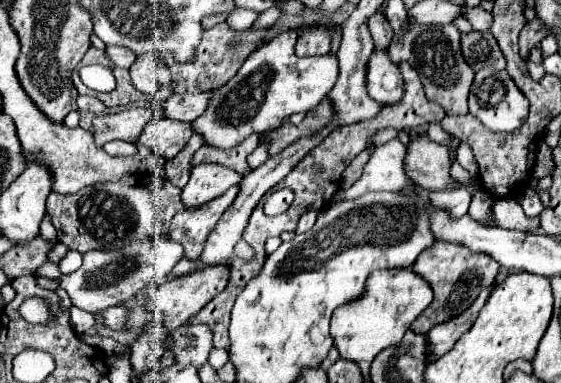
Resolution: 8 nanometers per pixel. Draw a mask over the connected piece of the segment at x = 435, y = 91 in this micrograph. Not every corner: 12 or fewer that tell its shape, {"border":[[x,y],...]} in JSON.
{"border":[[409,24],[389,46],[419,72],[425,96],[451,116],[469,112],[475,76],[461,32]]}

